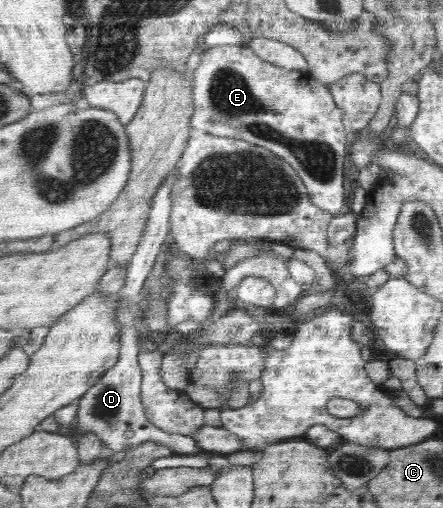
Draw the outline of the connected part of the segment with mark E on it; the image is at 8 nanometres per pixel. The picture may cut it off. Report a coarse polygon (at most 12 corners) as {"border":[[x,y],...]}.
{"border":[[211,47],[193,129],[273,151],[313,204],[345,204],[350,135],[330,87]]}

